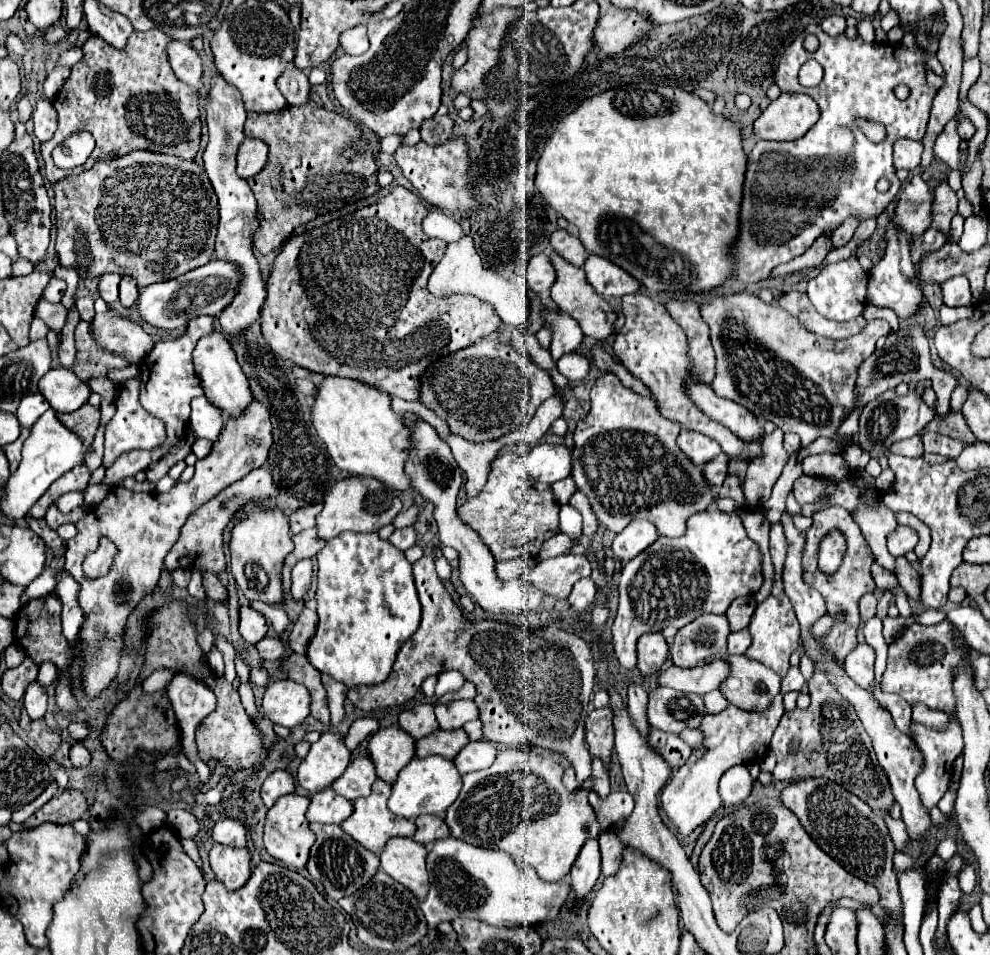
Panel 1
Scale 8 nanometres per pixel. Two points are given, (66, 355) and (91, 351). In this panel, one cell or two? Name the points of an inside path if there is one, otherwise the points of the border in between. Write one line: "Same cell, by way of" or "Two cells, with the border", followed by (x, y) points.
Two cells, with the border (74, 371), (74, 365), (76, 364), (76, 342), (74, 333), (77, 324), (80, 322), (80, 320)

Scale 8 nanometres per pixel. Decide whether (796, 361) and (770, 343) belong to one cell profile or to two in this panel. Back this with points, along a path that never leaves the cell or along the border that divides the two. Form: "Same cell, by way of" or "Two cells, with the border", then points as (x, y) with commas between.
Same cell, by way of (783, 354)

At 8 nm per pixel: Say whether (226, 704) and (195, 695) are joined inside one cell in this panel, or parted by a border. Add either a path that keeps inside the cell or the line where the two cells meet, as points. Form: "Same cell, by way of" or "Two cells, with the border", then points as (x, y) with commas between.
Two cells, with the border (210, 688), (216, 696), (217, 705), (212, 714), (203, 718), (203, 721), (197, 726), (195, 740), (201, 762), (211, 765)

